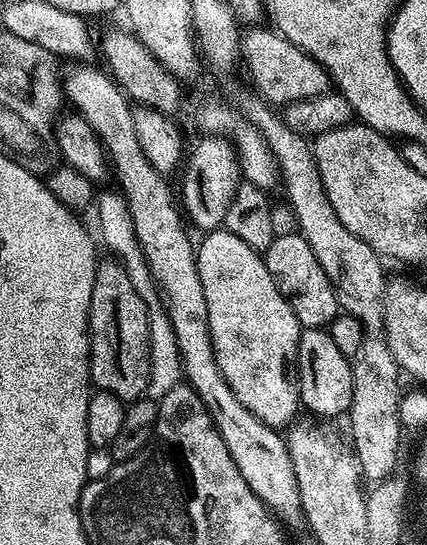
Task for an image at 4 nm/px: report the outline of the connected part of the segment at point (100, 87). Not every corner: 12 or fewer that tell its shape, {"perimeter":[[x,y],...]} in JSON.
{"perimeter":[[107,72],[63,80],[128,201],[178,339],[246,487],[299,518],[287,440],[218,367],[194,241]]}

